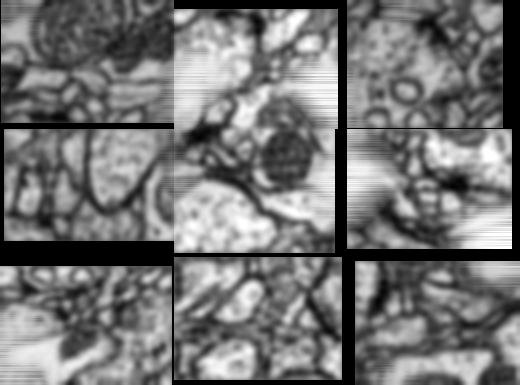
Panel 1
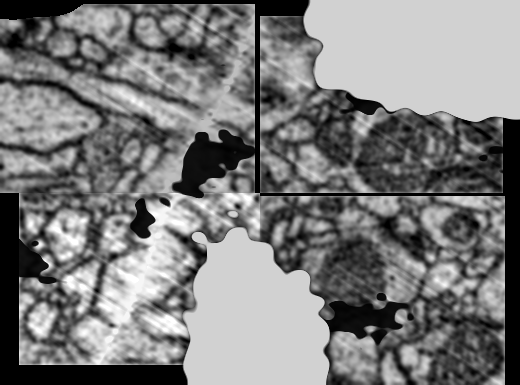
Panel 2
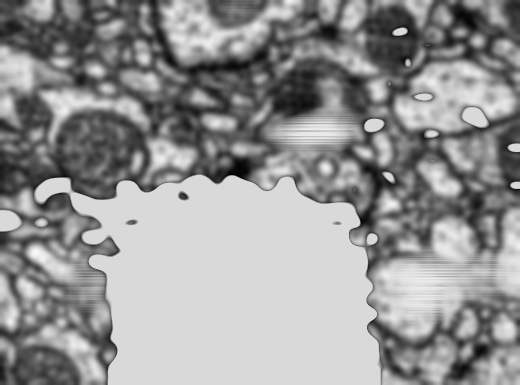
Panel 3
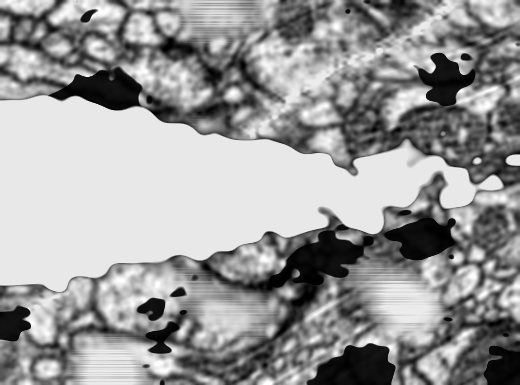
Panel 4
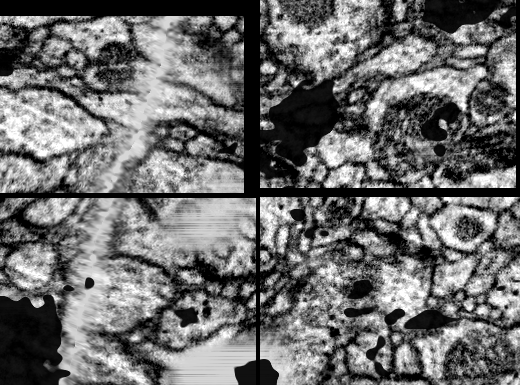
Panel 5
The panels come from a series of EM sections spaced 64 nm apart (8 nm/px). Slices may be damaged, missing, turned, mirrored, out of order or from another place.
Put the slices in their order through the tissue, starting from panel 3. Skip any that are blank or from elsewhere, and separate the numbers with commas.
3, 1, 5, 2, 4

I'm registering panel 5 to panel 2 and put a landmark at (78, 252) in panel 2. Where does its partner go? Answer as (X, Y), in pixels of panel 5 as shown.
(37, 284)

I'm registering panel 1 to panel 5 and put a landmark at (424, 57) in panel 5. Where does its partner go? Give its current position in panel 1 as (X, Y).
(433, 332)

